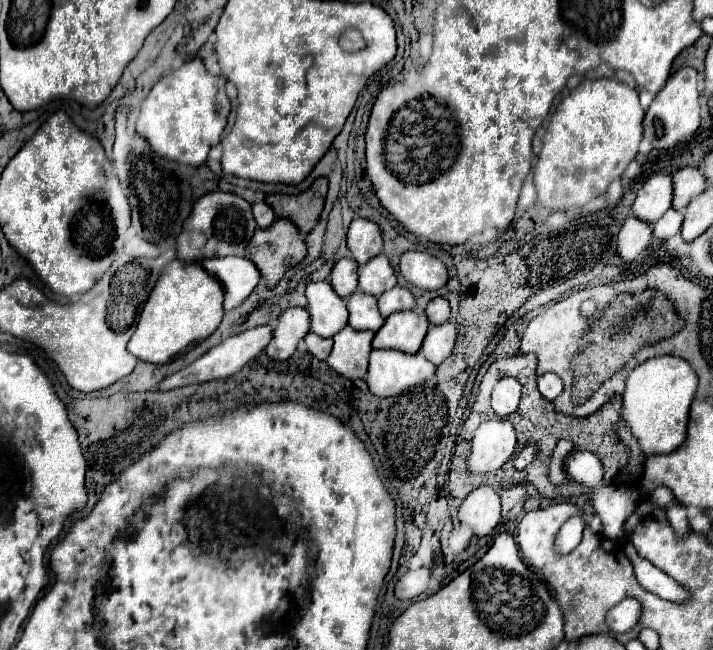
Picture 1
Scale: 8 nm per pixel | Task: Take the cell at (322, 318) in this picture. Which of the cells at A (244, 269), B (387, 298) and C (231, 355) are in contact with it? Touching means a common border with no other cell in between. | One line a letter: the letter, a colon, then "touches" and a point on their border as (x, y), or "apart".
A: apart
B: apart
C: apart

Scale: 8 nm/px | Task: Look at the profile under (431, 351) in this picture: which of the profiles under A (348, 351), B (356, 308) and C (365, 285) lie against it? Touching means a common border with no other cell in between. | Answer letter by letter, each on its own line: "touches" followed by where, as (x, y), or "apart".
A: apart
B: apart
C: apart

